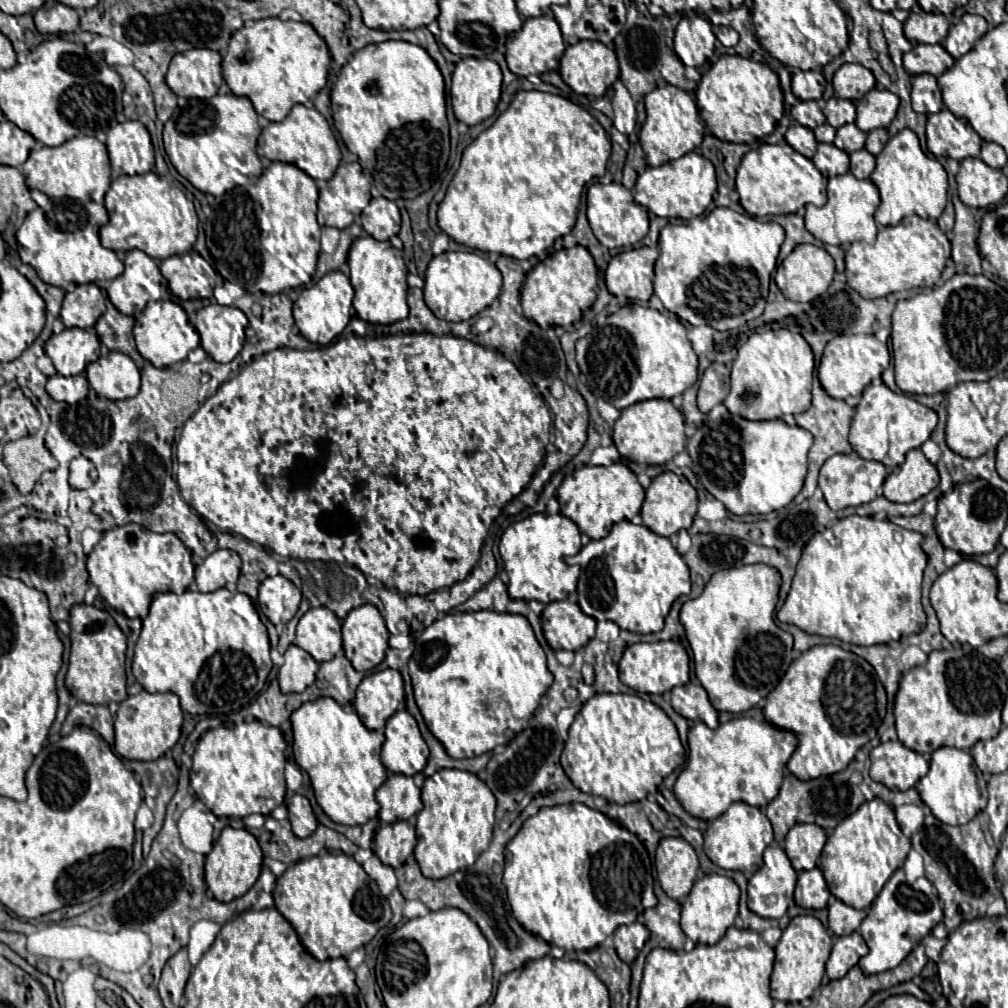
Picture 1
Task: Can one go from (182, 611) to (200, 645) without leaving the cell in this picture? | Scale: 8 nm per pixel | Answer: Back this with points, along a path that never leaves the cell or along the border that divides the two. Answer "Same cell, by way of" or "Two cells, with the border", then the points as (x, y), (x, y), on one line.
Same cell, by way of (199, 638)

